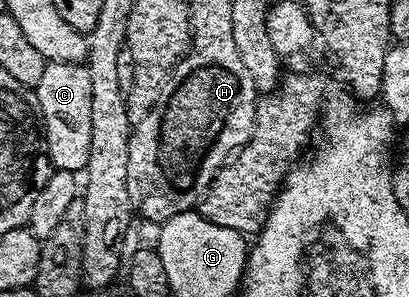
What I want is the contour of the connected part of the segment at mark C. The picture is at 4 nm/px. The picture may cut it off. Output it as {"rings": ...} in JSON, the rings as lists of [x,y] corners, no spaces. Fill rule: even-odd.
{"rings":[[[48,62],[41,80],[33,87],[39,102],[41,129],[45,135],[47,159],[55,170],[83,172],[89,160],[89,72],[77,62]]]}

